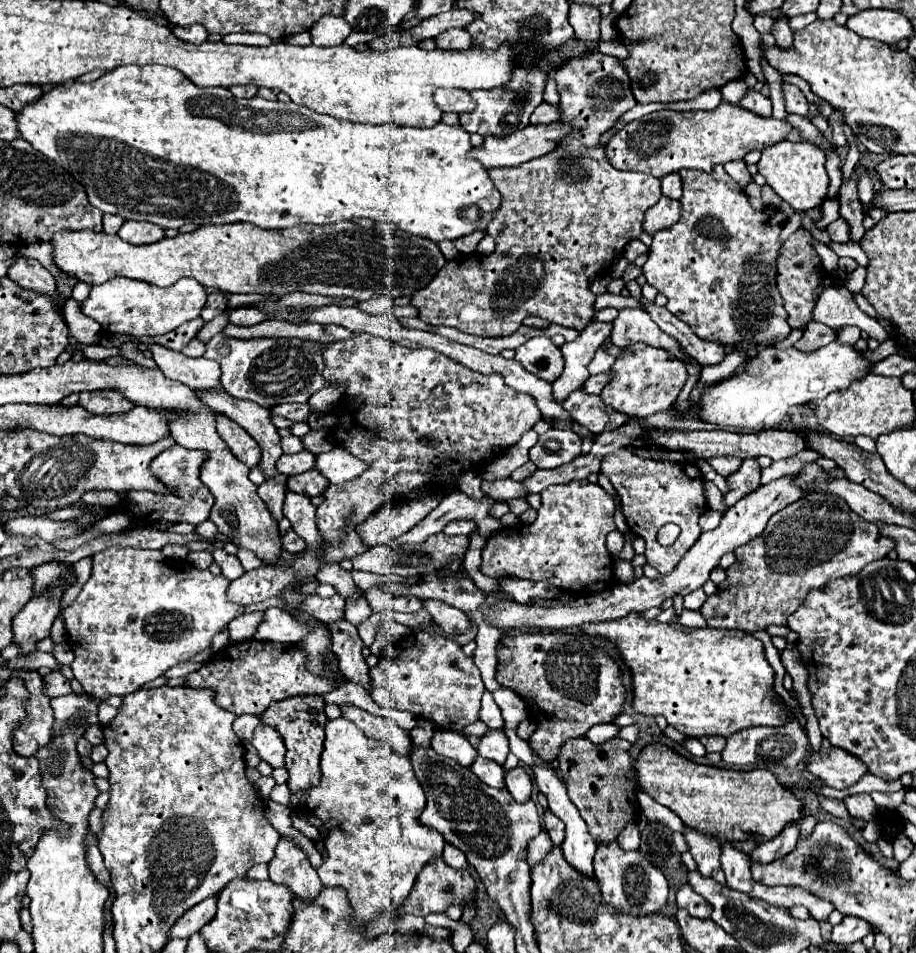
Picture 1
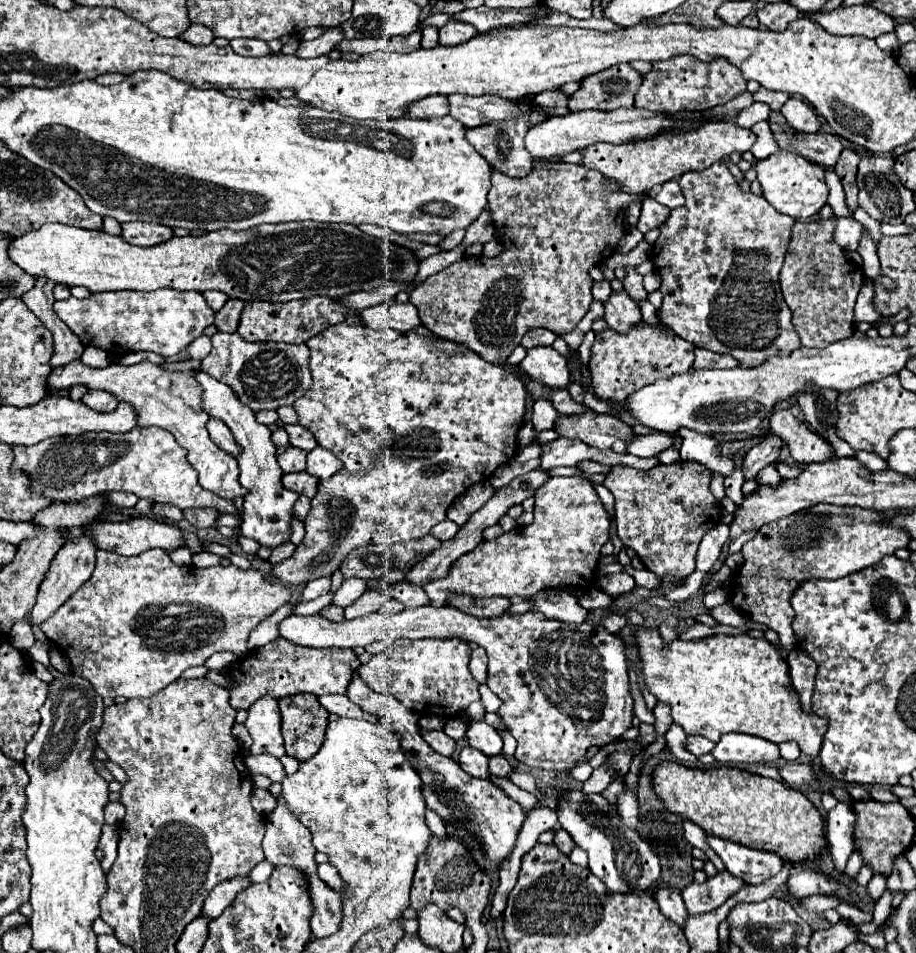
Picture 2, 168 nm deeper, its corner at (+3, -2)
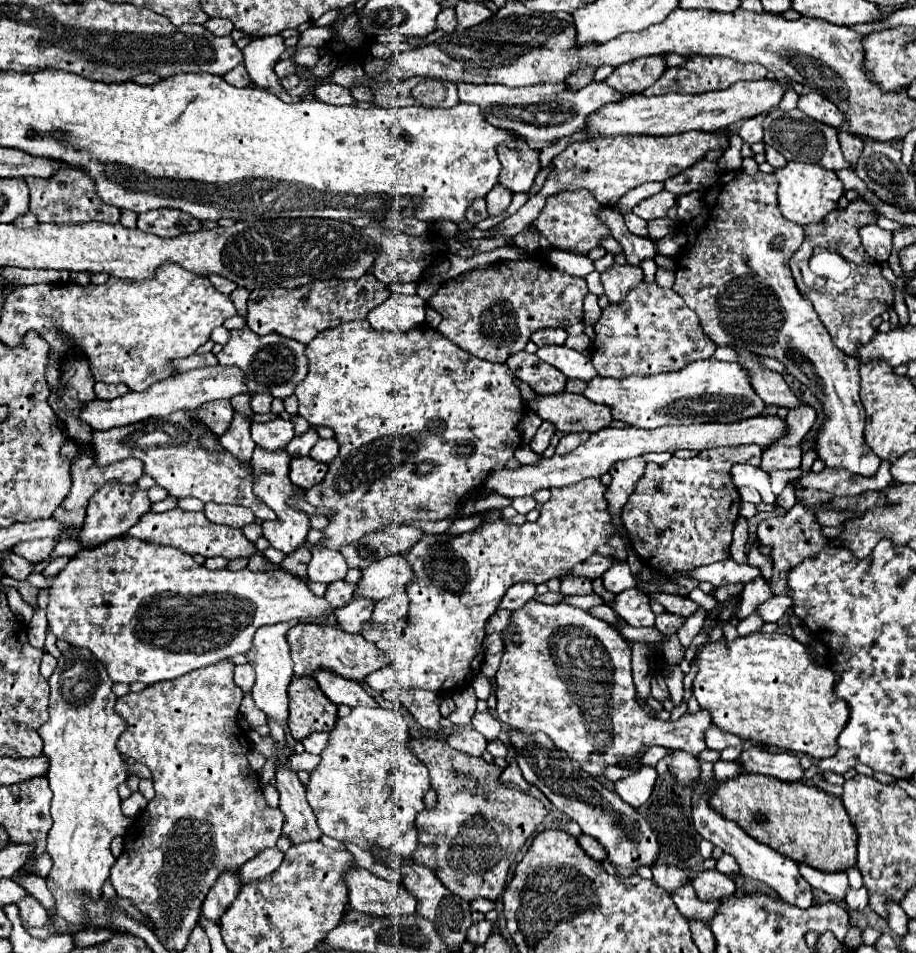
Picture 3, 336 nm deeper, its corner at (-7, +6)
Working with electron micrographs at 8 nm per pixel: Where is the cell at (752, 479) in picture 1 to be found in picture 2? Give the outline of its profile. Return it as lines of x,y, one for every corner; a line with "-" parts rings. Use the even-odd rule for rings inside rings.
767,433
761,441
761,445
755,445
753,449
749,449
747,457
745,457
745,463
743,463
743,475
745,479
755,479
757,473
775,463
781,455
781,449
783,449
783,441
775,435
775,433

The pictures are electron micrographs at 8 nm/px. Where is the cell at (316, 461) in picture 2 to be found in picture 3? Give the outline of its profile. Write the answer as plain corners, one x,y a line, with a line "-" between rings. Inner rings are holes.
319,439
315,443
315,447
311,449
309,455
315,461
321,461
321,463
327,463
329,465
337,457
337,453
339,453
339,445
337,445
335,439

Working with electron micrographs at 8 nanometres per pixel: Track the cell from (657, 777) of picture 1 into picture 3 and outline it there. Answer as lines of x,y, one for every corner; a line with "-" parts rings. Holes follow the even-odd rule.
741,773
727,781
717,781
713,789
709,789
709,805
729,821
735,821
747,835
753,839
777,849
797,863
805,863
819,871
845,871
855,865
855,827
847,821
847,811
839,797
825,793
815,785
807,785
801,781
781,781
769,775
759,773

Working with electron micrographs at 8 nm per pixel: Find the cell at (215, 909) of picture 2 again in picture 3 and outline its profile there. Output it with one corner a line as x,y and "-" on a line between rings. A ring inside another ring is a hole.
265,849
263,853
259,853
259,857
253,857
251,861
247,861
239,871
239,881
241,885
247,885
251,881
263,879
267,875
271,875
283,861
283,853
277,849

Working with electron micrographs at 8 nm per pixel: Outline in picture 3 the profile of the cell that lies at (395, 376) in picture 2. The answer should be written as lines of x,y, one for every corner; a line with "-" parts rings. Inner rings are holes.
367,319
363,321
347,321
337,327
331,327
323,333
319,333
309,345
307,345
307,357
309,357
309,373
307,377
297,385
295,395
299,399
299,417
303,417
309,425
325,425
335,431
335,439
339,443
339,457
331,461
329,471
325,479
305,491
305,499
313,507
325,507
331,509
331,515
327,515
327,527
323,529
323,539
317,543
319,547
339,551
341,545
349,545
359,541
367,533
375,533
379,529
401,525
401,523
413,523
413,521
439,521
455,515
461,499
471,489
481,487
491,471
501,471
505,463
513,457
517,445
523,443
519,421
525,415
525,405
519,391
519,379
511,373
507,363
491,363
483,361
465,349
459,349
455,343
451,343
443,333
429,325
413,327
405,333
393,333
393,331
377,331
373,329

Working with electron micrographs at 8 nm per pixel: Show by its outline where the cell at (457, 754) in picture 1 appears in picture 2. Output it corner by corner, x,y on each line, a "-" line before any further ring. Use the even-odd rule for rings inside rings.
421,729
421,737
423,737
437,753
441,753
441,755
445,755
445,757
451,757
453,751
455,751
455,741
449,739
443,731
425,731
425,729

